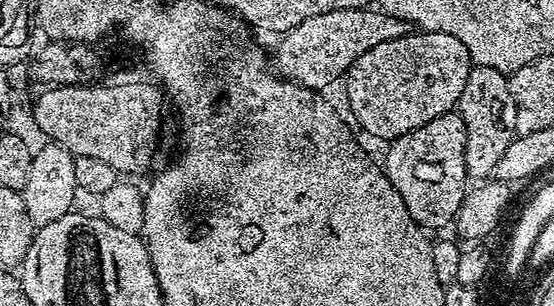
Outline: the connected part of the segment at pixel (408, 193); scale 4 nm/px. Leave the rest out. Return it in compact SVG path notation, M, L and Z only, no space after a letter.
M450 111L439 115L439 119L431 119L431 123L423 123L423 127L415 127L415 131L407 131L407 135L399 135L388 142L389 150L385 153L383 168L387 179L399 191L411 219L426 231L445 229L457 220L457 212L467 192L467 174L465 172L465 152L467 151L467 127L463 127L460 113Z

